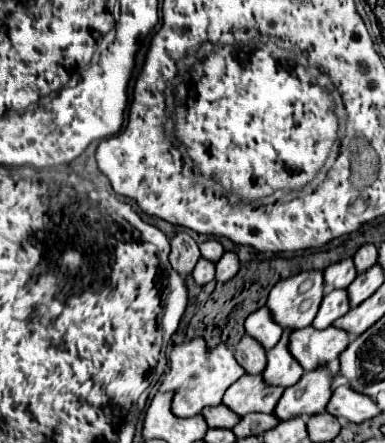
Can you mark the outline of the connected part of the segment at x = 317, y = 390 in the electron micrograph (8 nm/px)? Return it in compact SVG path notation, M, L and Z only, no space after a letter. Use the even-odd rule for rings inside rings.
M325 367L317 371L309 371L301 377L301 381L283 391L277 407L275 417L279 421L291 417L311 417L323 413L331 397L331 375Z

